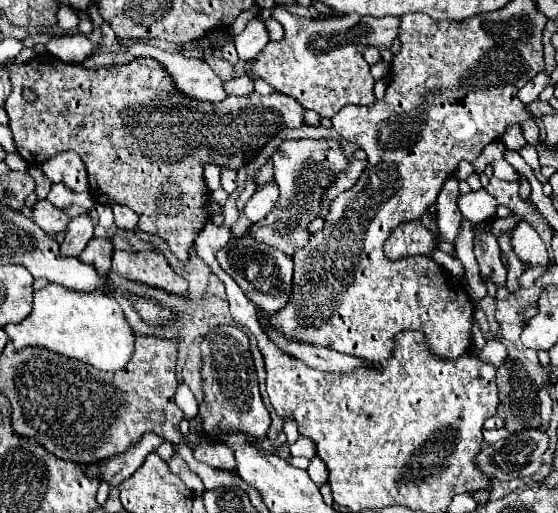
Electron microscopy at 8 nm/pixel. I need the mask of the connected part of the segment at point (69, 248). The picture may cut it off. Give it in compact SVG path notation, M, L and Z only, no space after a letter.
M82 214L82 216L74 218L68 224L64 242L60 244L60 254L62 256L78 256L86 248L86 244L90 242L92 232L94 232L94 224L92 224L88 214Z

